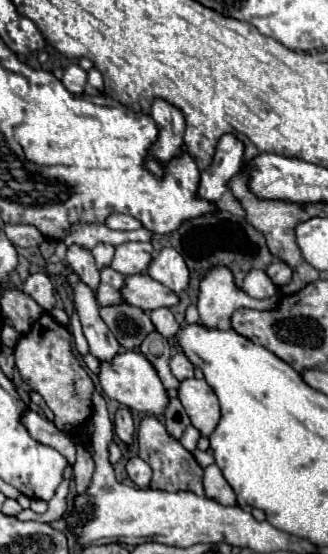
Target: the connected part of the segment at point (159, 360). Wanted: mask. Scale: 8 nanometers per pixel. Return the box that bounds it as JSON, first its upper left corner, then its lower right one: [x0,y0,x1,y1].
[140,334,180,390]

